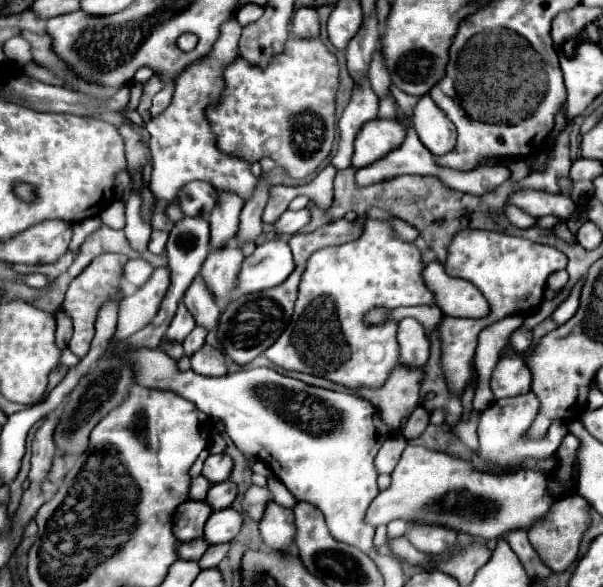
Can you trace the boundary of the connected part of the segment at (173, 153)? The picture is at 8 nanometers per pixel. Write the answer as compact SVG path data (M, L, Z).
M228 20L222 26L222 34L214 44L212 52L208 54L208 58L202 64L190 66L182 76L178 76L170 106L160 116L152 118L146 124L146 130L150 132L150 150L154 158L150 190L158 198L172 200L180 190L180 186L184 186L184 182L194 182L194 180L210 182L212 186L216 186L216 190L234 192L242 200L252 198L258 178L252 176L246 162L238 158L230 158L216 148L216 136L212 134L204 114L206 108L218 100L220 90L224 88L222 72L238 56L240 34L242 34L240 24L236 20Z

